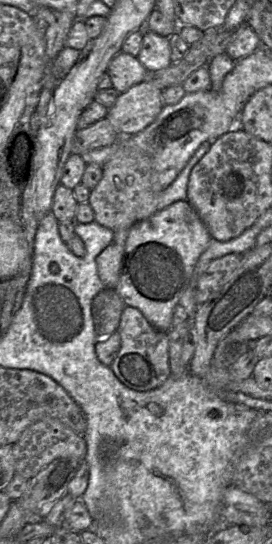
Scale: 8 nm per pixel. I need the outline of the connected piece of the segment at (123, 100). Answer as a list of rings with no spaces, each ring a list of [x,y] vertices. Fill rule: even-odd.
[[[143,81],[120,93],[106,118],[119,135],[133,135],[150,125],[163,106],[162,90]]]

